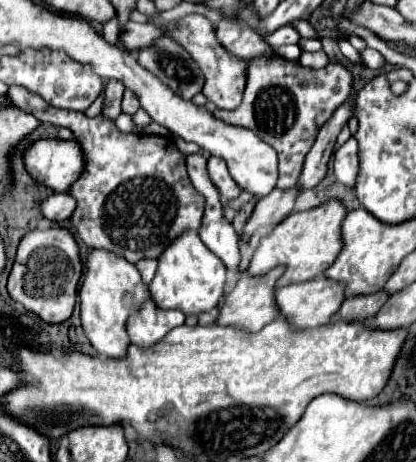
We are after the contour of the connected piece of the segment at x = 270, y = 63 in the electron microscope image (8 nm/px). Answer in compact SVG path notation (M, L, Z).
M255 57L249 59L249 83L243 101L233 111L215 109L213 117L225 121L227 125L239 125L255 131L257 137L273 145L279 153L279 181L277 189L293 189L297 177L301 175L301 165L305 155L315 143L317 131L337 105L341 105L353 85L351 73L337 61L329 61L325 69L297 69L279 57Z

